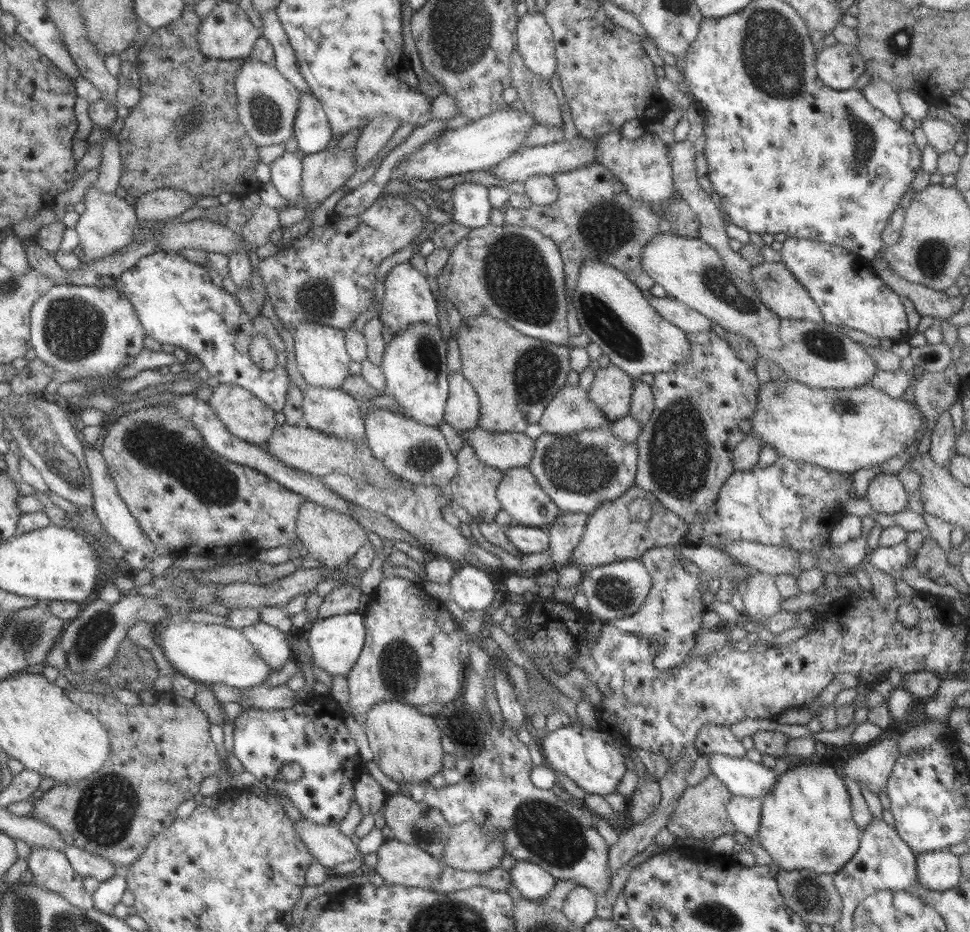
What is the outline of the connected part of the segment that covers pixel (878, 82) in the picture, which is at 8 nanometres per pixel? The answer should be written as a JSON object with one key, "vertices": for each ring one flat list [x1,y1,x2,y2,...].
{"vertices":[[870,78,860,92,870,106,880,110,892,121,899,123,904,114,901,105,899,105,897,94,887,82,883,82,881,79]]}

